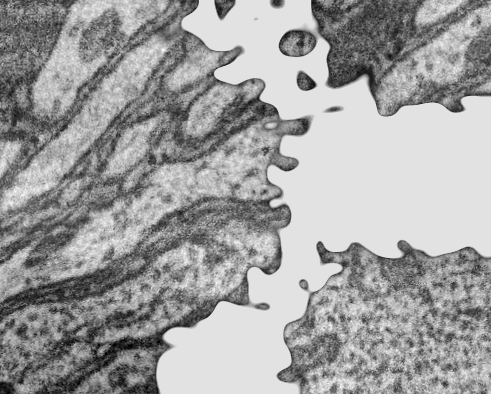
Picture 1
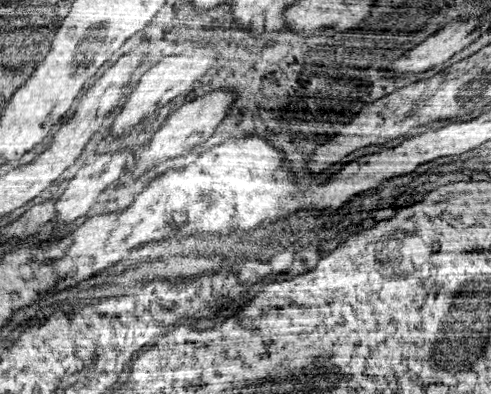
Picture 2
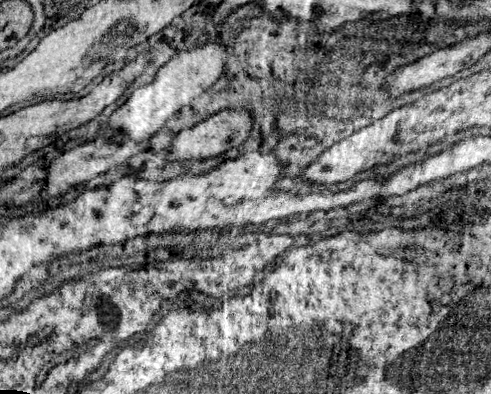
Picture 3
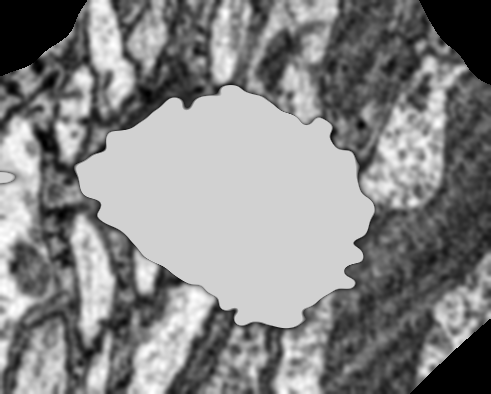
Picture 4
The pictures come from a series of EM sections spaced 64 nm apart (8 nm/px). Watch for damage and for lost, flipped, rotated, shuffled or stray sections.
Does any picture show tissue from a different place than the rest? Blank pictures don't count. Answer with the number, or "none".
none

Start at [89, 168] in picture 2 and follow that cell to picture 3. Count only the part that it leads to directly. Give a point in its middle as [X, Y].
[97, 157]

